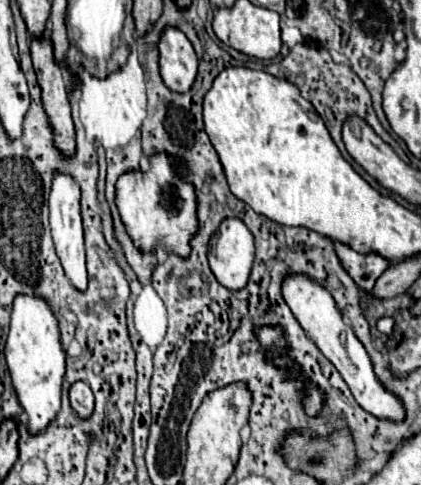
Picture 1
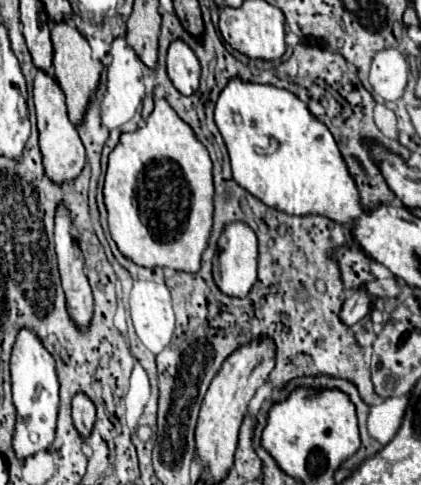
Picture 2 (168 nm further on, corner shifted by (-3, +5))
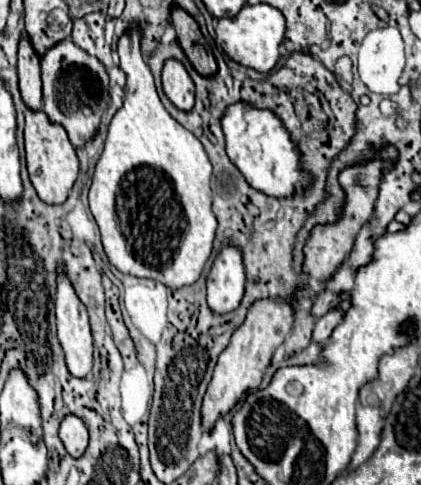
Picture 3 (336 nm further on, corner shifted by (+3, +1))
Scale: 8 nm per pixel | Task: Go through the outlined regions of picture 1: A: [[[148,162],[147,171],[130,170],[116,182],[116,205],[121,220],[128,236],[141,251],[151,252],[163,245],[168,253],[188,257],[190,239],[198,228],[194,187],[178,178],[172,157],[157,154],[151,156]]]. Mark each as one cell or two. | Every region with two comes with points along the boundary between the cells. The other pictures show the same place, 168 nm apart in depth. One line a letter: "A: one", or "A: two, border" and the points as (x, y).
A: one

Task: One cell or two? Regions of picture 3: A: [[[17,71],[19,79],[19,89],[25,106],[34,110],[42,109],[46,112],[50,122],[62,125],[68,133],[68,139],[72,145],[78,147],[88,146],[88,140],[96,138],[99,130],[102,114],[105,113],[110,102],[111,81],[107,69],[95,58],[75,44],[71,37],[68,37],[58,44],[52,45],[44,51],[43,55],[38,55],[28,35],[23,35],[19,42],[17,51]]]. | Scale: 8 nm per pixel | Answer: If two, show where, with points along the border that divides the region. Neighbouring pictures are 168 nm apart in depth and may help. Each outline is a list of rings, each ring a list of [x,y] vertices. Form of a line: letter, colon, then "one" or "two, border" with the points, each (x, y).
A: two, border (41, 55), (42, 82), (42, 108)

